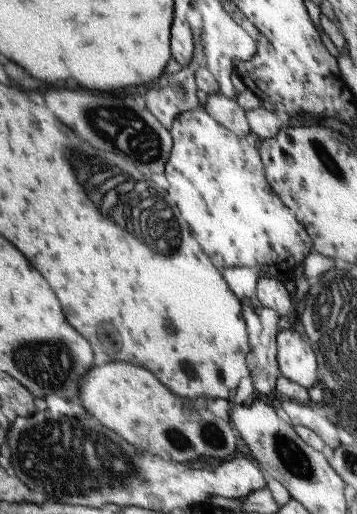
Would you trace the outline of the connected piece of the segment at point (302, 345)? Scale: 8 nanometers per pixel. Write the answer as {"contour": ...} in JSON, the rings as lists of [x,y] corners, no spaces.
{"contour":[[[300,327],[282,329],[277,333],[276,343],[281,375],[306,389],[320,385],[317,373],[320,366],[315,362],[313,349]]]}

